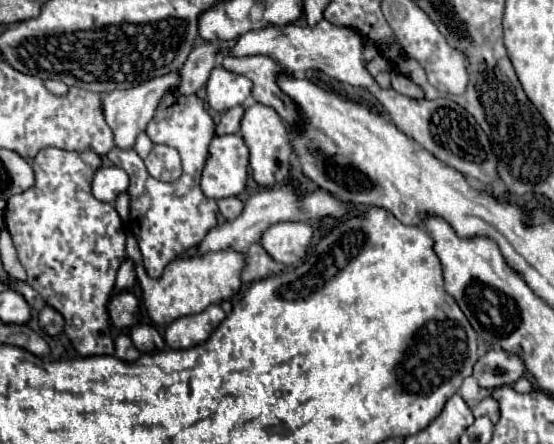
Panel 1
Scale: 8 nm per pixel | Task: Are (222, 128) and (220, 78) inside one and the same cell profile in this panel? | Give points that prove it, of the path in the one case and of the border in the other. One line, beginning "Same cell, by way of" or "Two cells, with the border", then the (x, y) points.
Two cells, with the border (218, 115), (220, 113), (226, 112), (227, 110), (230, 110), (231, 108), (234, 108), (235, 106), (245, 105)

